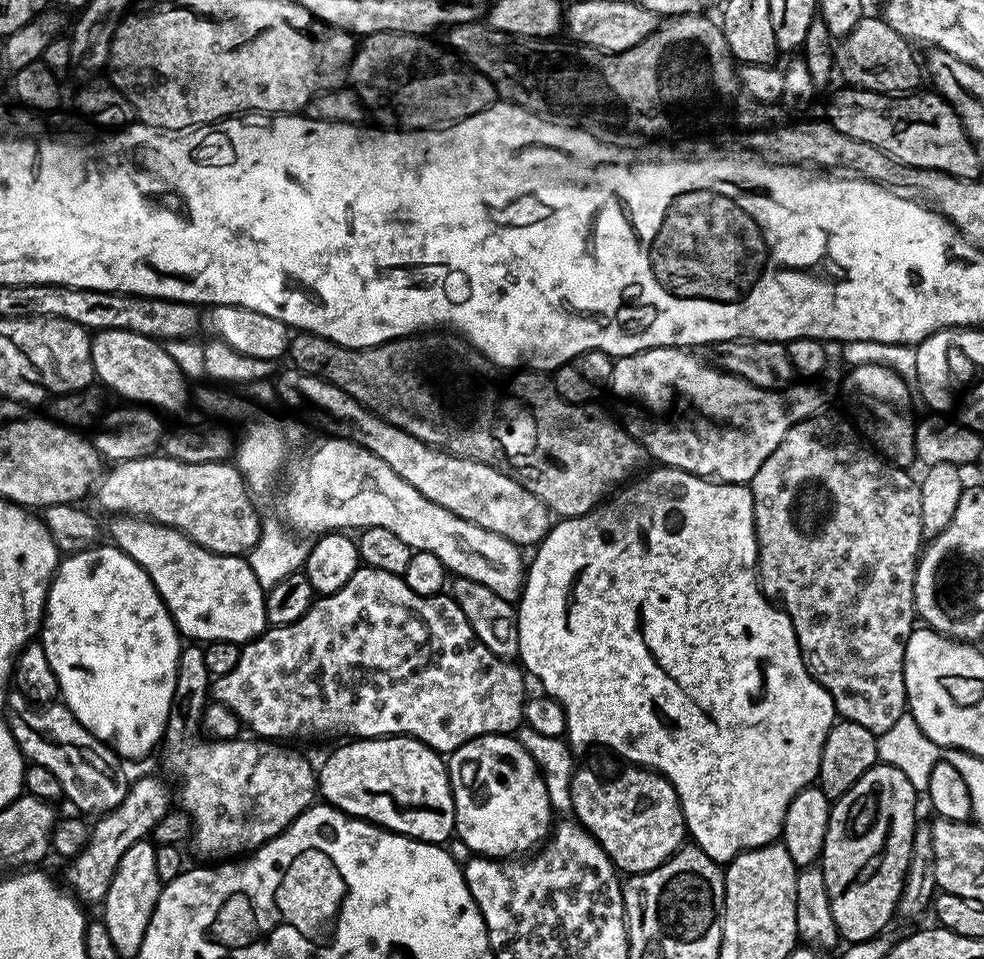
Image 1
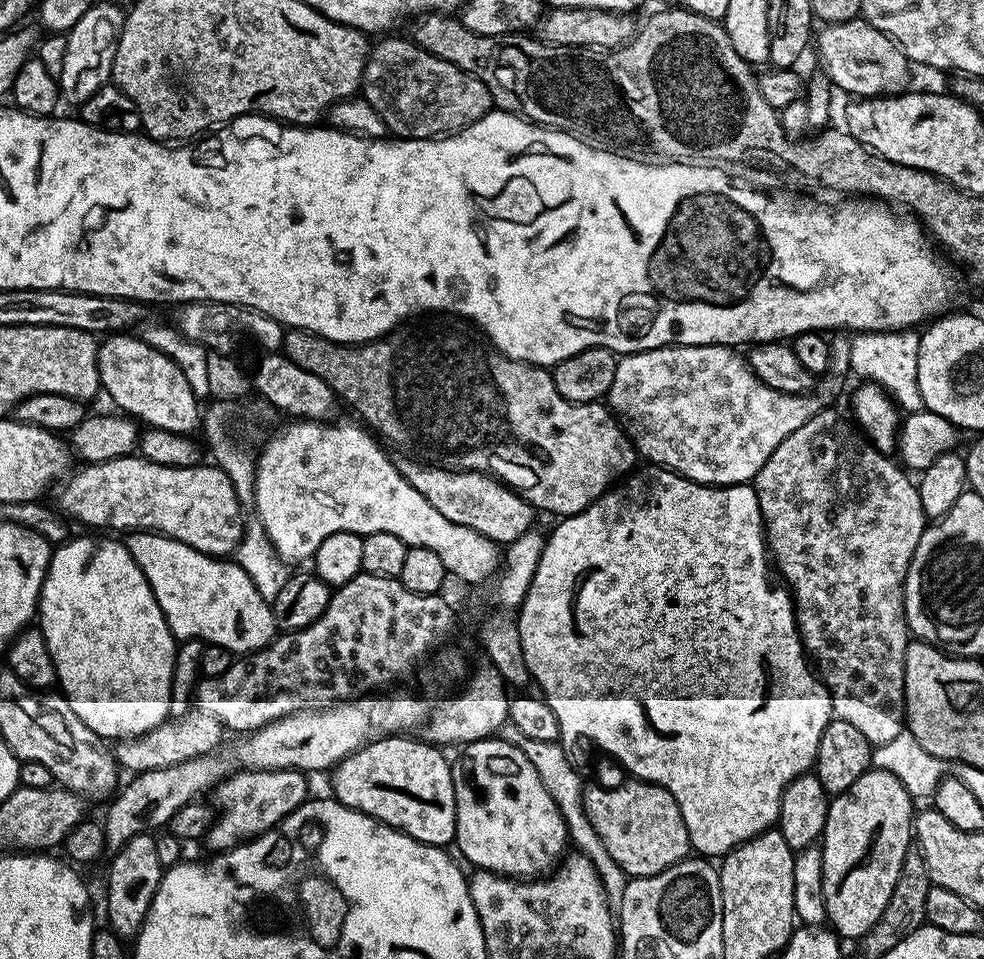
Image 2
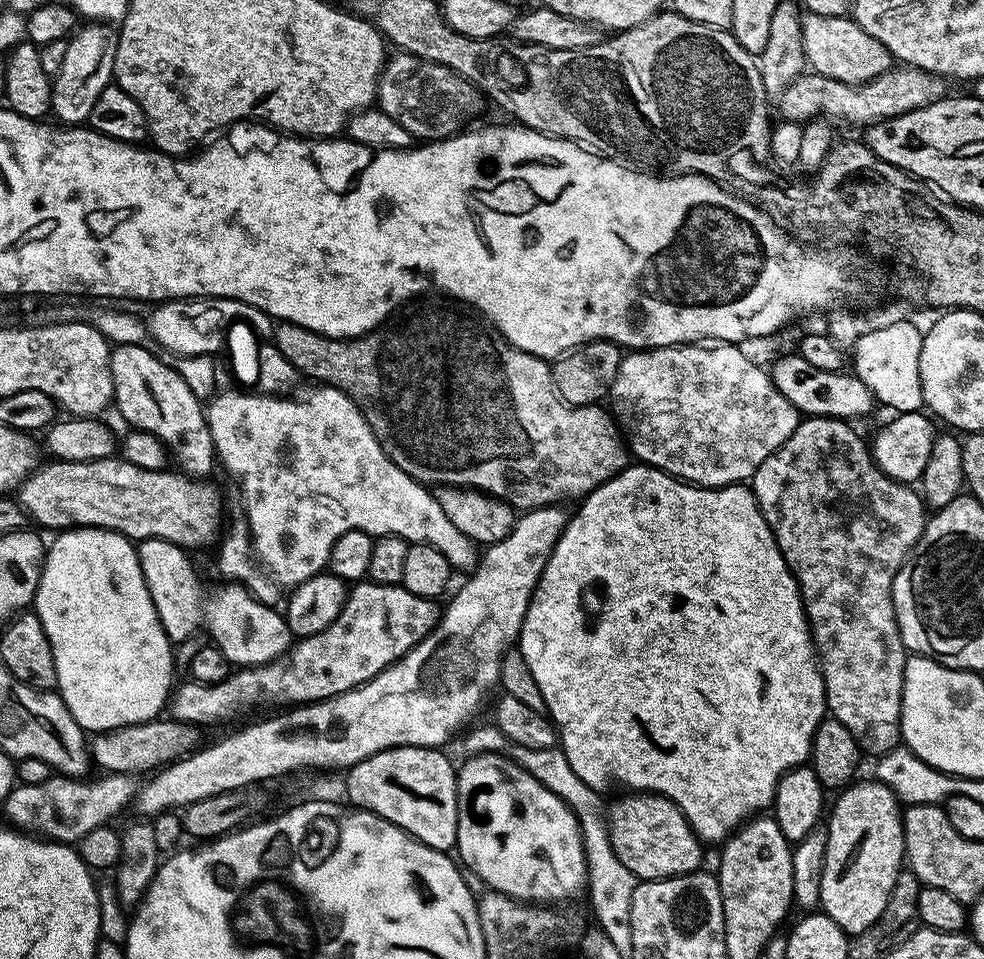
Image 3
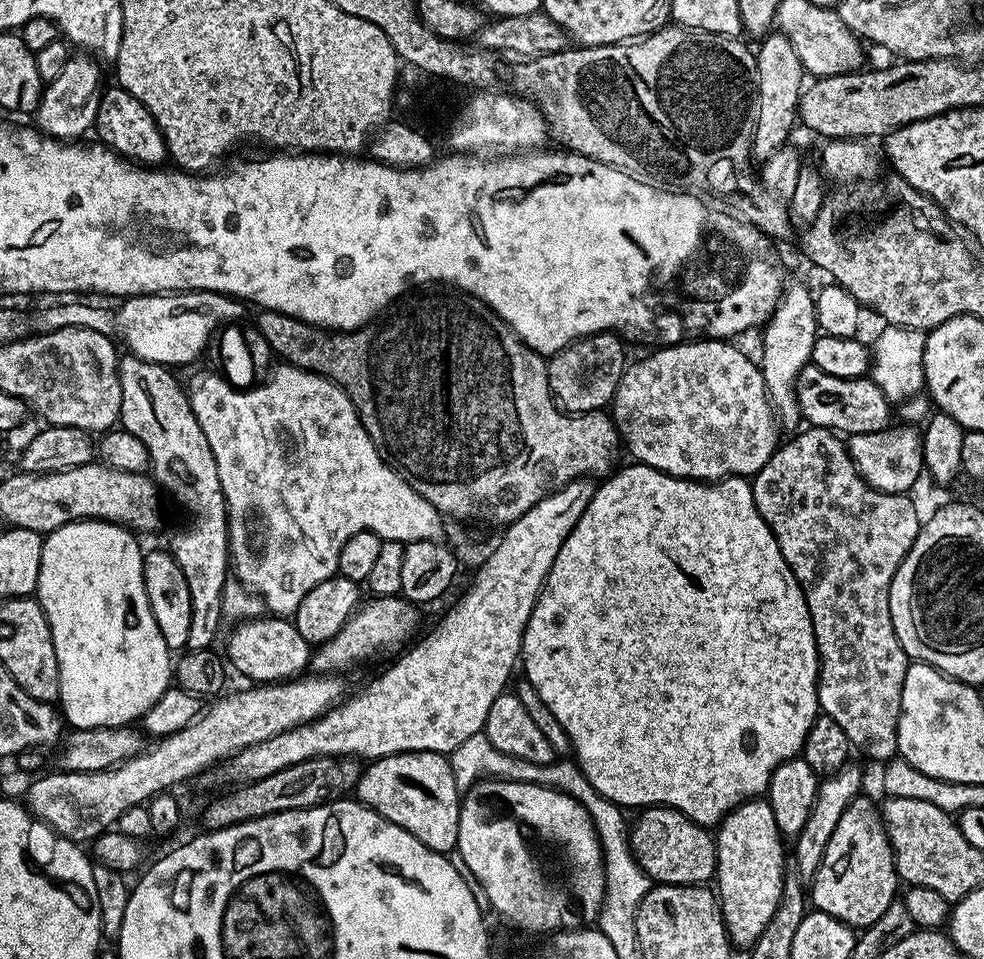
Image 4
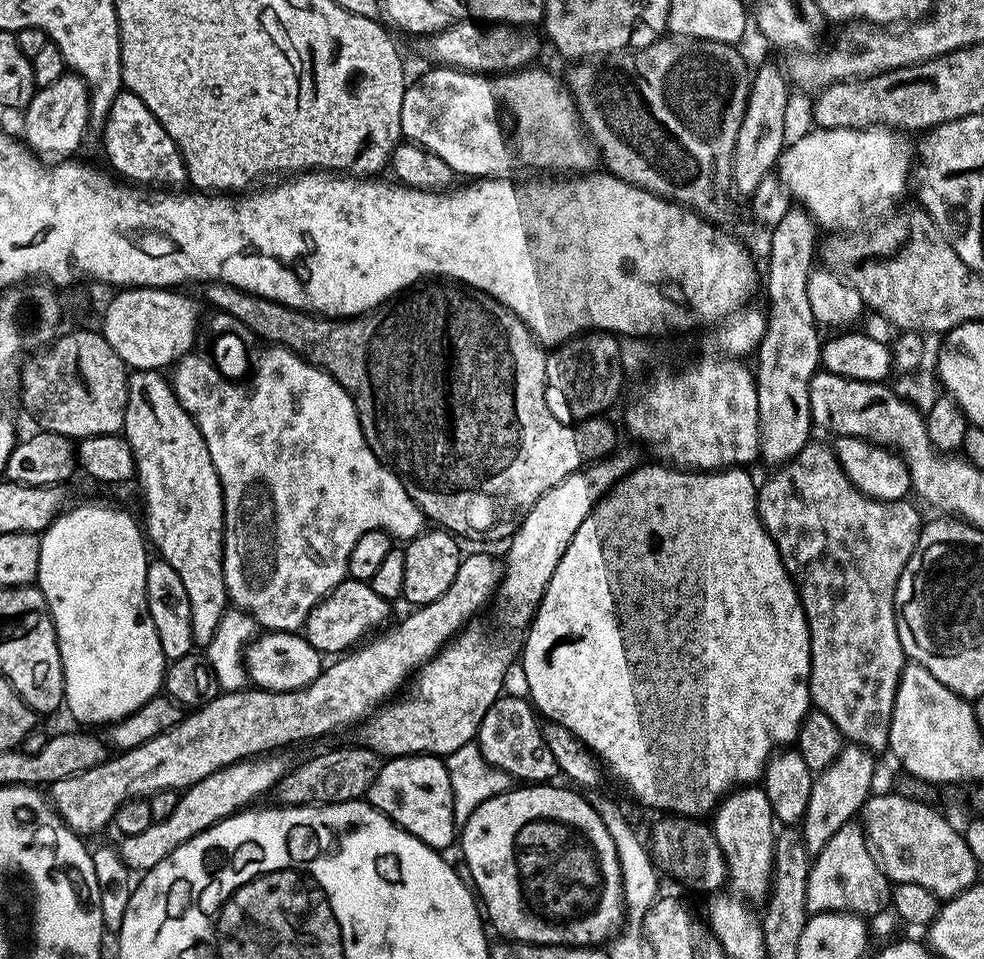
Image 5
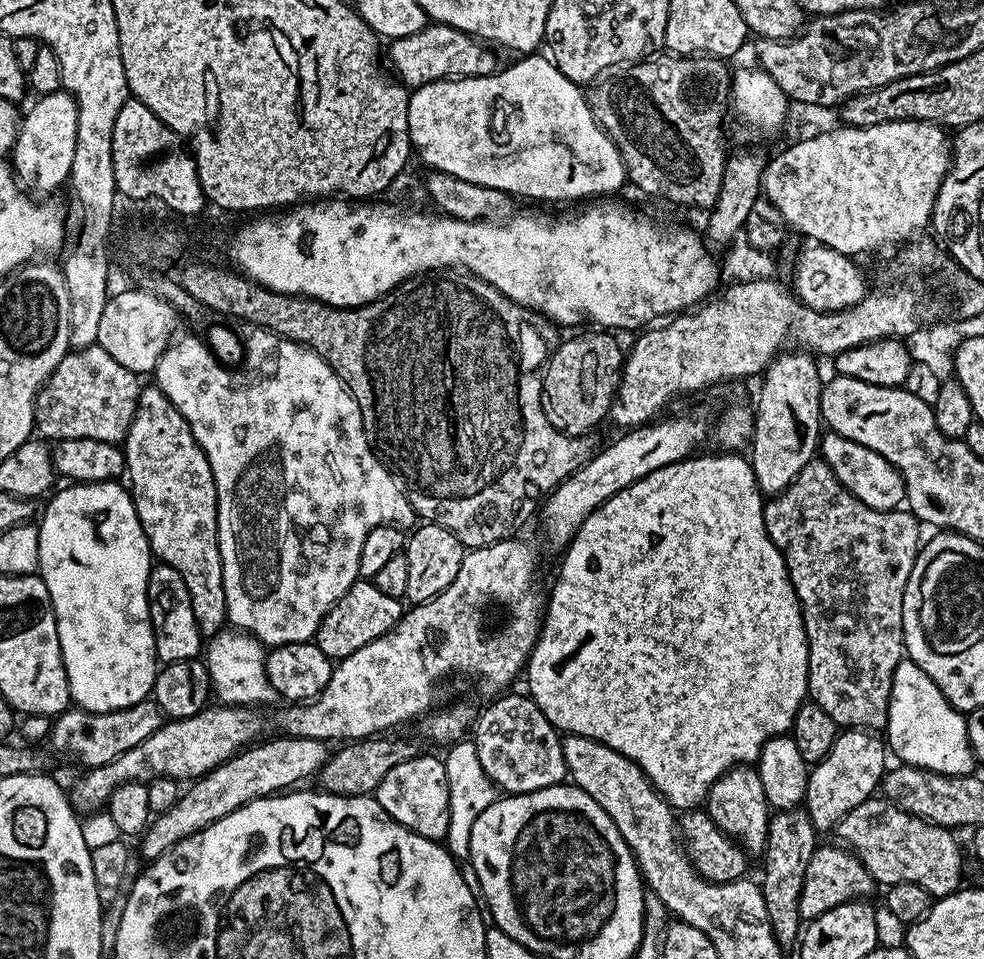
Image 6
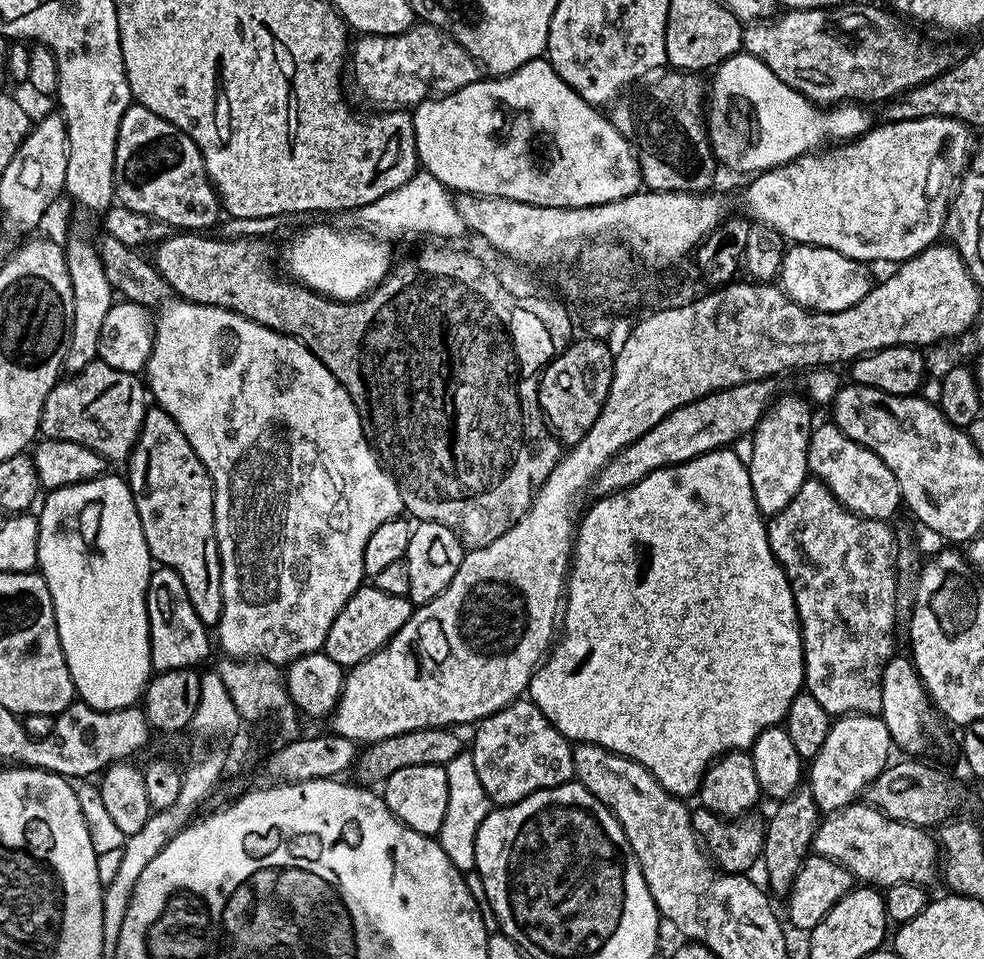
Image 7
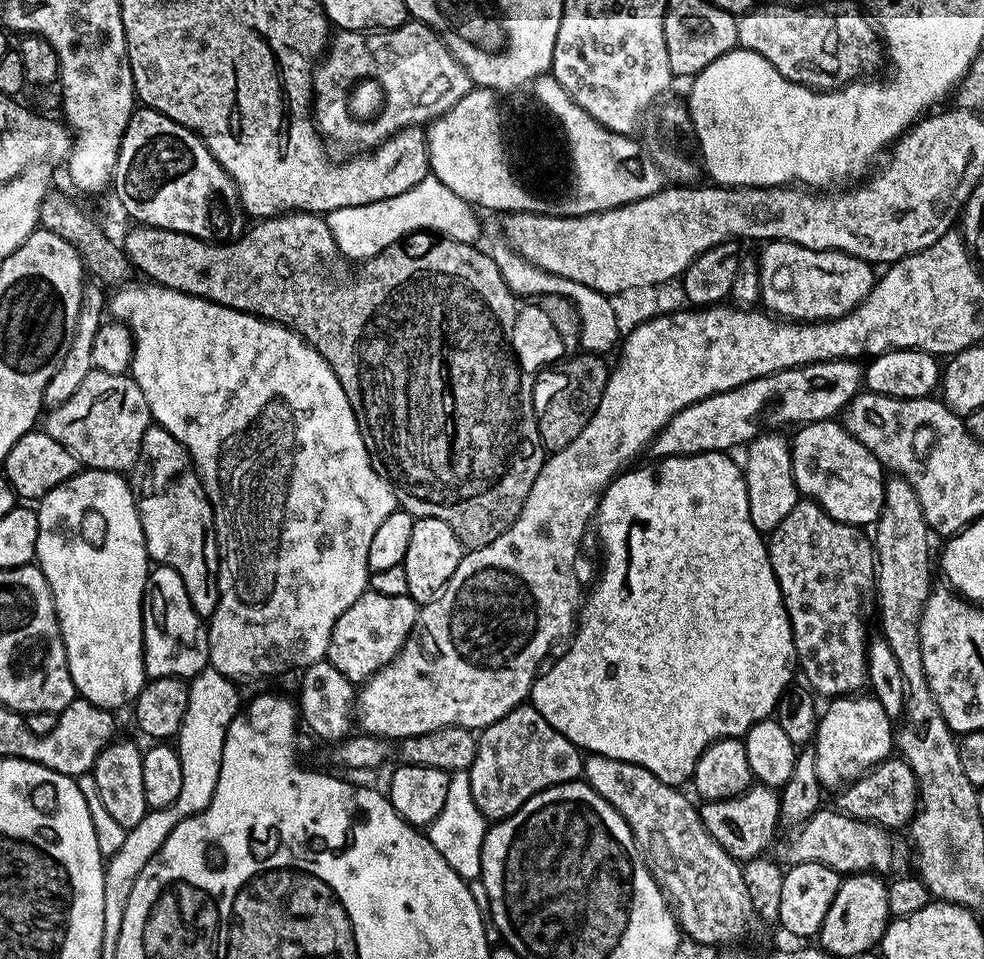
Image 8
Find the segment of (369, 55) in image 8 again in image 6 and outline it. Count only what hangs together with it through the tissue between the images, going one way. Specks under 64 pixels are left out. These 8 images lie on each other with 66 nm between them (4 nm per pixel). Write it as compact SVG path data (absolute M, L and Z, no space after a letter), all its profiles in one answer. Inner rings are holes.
M435 22L418 30L418 34L391 41L389 48L392 49L389 52L387 49L386 56L387 59L388 56L392 59L392 64L396 67L395 75L412 88L421 88L435 80L451 80L461 76L491 76L498 68L496 56L492 53L495 51L485 41L477 40L457 28Z

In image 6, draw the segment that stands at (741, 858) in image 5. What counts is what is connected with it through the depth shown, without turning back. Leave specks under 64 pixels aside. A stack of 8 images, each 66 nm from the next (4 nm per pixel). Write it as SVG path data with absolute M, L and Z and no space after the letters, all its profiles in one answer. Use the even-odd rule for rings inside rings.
M737 764L713 782L706 801L708 816L725 834L732 837L745 853L763 853L770 809L766 802L766 790L762 790L762 778L755 767Z

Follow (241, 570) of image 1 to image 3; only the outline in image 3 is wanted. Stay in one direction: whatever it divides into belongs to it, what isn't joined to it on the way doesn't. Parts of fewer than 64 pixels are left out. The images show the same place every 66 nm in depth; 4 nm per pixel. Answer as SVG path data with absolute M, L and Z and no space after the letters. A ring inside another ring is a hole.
M141 540L138 544L140 554L140 569L144 575L146 586L150 590L150 598L154 602L154 610L158 610L158 618L162 622L162 630L166 630L169 640L179 642L193 632L204 629L210 637L211 643L226 654L229 665L240 668L257 668L260 664L268 664L271 660L277 660L283 656L294 643L292 631L288 629L288 623L283 615L273 605L260 604L247 588L240 587L232 582L228 588L212 588L207 592L196 568L187 551L165 540Z

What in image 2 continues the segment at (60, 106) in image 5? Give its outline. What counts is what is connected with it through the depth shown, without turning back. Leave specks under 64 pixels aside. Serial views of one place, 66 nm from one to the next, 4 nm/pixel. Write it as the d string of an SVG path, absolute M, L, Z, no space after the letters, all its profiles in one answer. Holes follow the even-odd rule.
M110 2L93 3L66 34L65 61L62 64L62 74L58 77L61 99L66 104L70 103L73 106L84 104L91 94L109 83L125 15L123 7L120 8Z

